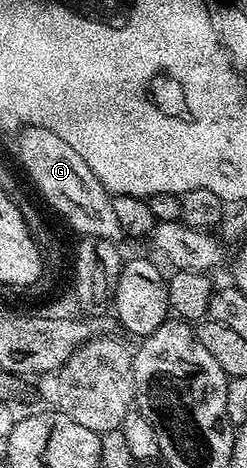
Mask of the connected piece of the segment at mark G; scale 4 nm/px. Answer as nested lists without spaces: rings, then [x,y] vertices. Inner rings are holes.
[[[29,125],[19,130],[20,138],[16,141],[16,153],[20,156],[20,165],[28,172],[36,189],[48,200],[48,205],[64,217],[72,229],[77,229],[84,237],[101,237],[107,241],[119,242],[122,234],[120,224],[114,215],[112,197],[100,180],[86,165],[86,159],[74,151],[54,131],[37,125]]]

